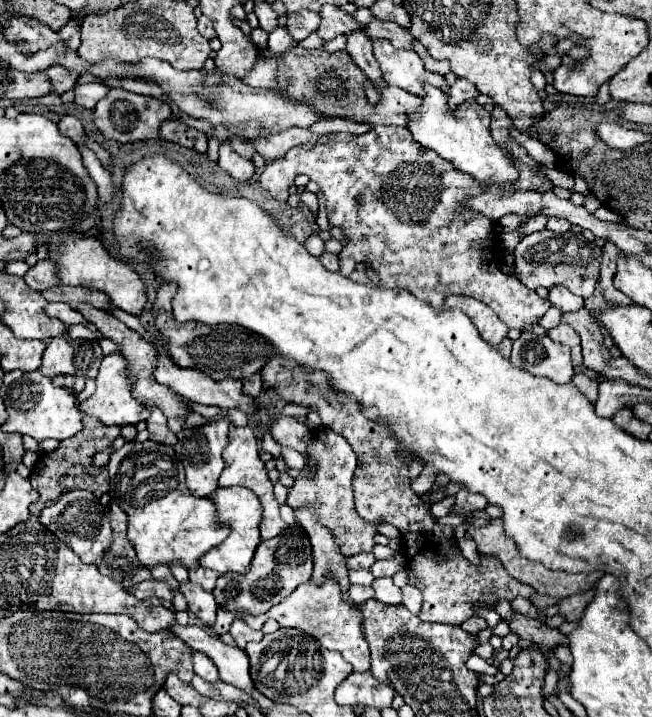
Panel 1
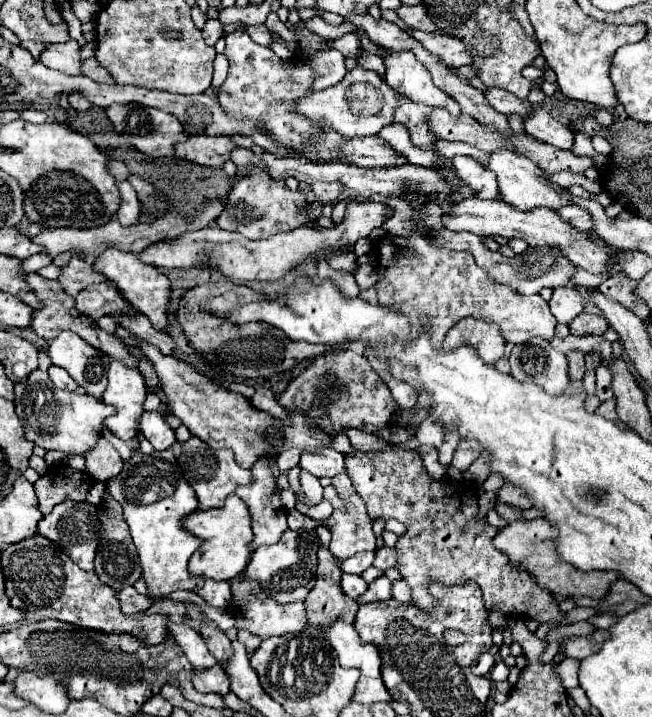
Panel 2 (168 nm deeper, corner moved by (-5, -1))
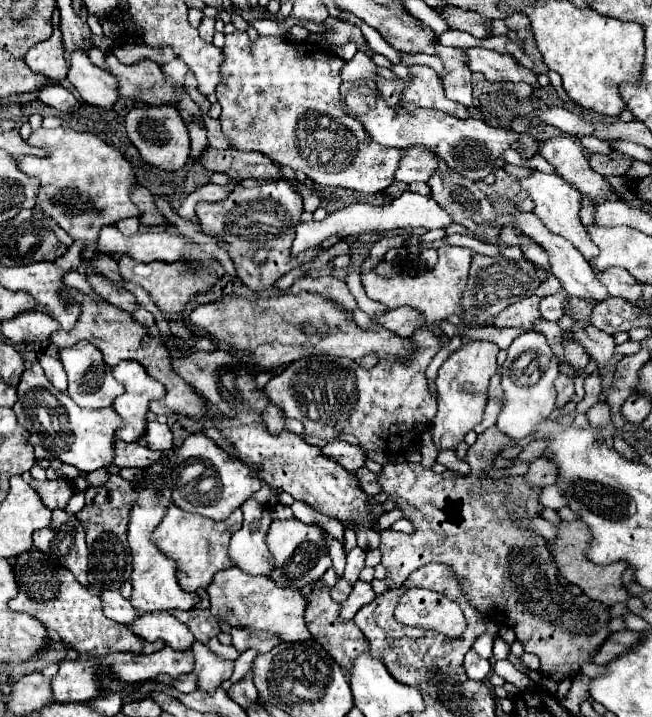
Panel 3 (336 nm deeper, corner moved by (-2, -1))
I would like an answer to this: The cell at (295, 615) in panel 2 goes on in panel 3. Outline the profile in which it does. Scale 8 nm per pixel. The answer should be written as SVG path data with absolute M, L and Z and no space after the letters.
M239 568L223 570L215 574L207 592L211 598L211 614L233 628L269 632L275 634L281 642L299 642L311 638L303 618L307 602L301 592L279 588L269 576L251 576Z

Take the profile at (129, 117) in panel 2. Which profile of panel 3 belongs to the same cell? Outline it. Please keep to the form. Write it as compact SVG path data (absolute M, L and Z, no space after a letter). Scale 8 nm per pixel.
M137 106L125 116L125 130L129 140L139 150L141 158L161 170L177 170L189 160L189 132L177 108L173 106Z

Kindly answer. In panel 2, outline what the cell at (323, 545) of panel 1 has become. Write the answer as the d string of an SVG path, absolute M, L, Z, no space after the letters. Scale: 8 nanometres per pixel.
M328 548L318 550L316 586L308 592L304 604L310 628L326 628L336 620L354 624L358 604L340 590L342 570Z

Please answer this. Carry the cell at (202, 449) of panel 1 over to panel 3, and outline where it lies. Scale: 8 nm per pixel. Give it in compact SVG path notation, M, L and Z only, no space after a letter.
M191 434L177 456L175 464L175 484L173 502L185 512L195 512L213 520L225 520L229 514L239 508L247 498L261 488L261 480L251 474L251 470L239 462L231 460L211 438L205 434Z

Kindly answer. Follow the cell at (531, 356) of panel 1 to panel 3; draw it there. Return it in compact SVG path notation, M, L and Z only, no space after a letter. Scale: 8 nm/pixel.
M525 332L509 346L507 360L501 366L501 376L507 402L497 418L497 428L509 438L525 438L527 434L531 434L537 420L551 414L555 408L557 390L553 382L559 376L559 364L539 332Z

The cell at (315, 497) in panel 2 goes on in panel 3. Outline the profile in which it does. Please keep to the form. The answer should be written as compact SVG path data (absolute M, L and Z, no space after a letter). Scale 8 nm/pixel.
M323 530L323 534L325 534L327 546L329 546L329 556L331 556L331 560L333 560L333 568L335 568L335 572L337 572L337 576L341 578L341 576L343 576L343 570L345 570L345 552L343 552L343 546L341 546L329 532Z

